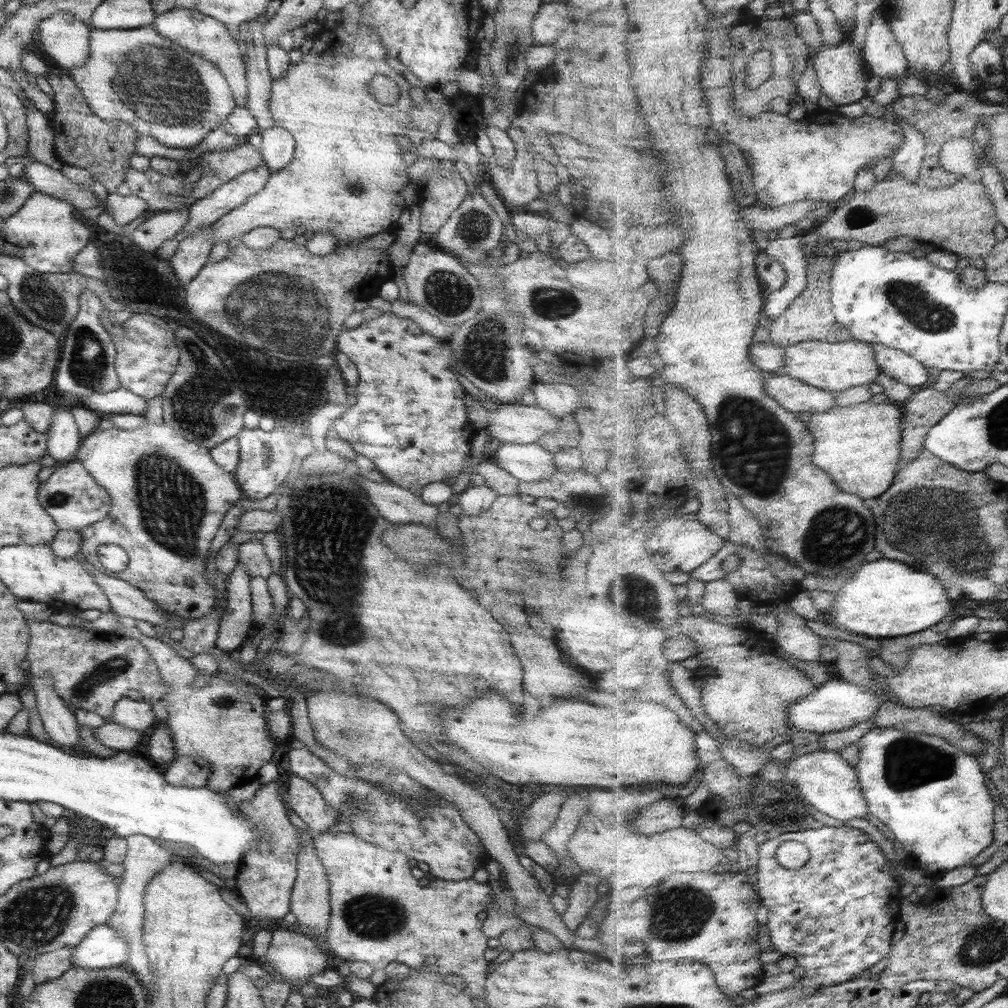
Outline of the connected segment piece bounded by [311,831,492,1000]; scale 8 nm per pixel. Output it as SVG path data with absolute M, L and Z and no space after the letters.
M327 831L311 839L329 885L329 921L324 940L332 955L343 961L365 962L373 971L384 970L389 962L397 962L421 972L454 974L461 977L470 998L481 1000L483 981L487 975L484 960L487 938L480 930L477 913L485 911L492 900L490 886L472 878L458 881L433 878L429 885L420 886L419 879L409 874L409 858L401 852L379 850L348 832Z

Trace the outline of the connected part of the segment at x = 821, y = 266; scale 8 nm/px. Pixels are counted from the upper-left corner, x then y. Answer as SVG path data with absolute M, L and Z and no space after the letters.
M811 256L808 258L809 276L807 288L770 324L770 342L780 346L791 346L799 342L825 341L843 342L855 339L852 332L843 326L836 317L832 305L832 266L834 258Z

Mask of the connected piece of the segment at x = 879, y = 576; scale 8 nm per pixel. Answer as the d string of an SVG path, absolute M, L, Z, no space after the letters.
M875 560L861 566L853 580L849 580L829 610L834 620L831 625L873 638L893 638L923 632L946 620L955 612L957 603L951 598L947 587L929 572L911 568L897 560Z

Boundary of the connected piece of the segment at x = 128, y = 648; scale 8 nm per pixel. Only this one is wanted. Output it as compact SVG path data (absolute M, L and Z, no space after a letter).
M25 616L24 619L29 633L24 654L24 660L27 660L29 665L25 669L25 673L29 679L36 679L43 673L50 674L54 691L59 698L63 699L69 710L81 708L87 712L94 712L104 719L110 716L113 705L125 697L129 690L139 692L140 700L148 702L150 705L167 694L168 690L161 682L162 678L159 676L153 659L138 640L86 632L83 629L75 629L74 626L51 625L49 621L38 622Z

